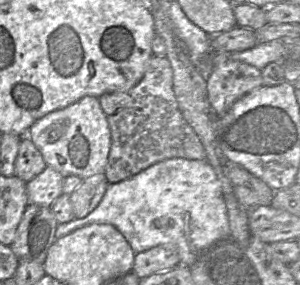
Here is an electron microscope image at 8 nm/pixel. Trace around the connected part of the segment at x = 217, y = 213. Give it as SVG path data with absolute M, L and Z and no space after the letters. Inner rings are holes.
M171 158L142 170L130 178L109 183L97 207L86 217L57 225L55 238L59 239L82 226L98 223L111 224L125 237L134 253L156 246L173 246L180 260L179 265L190 267L198 254L213 244L230 238L227 209L221 183L207 160Z

